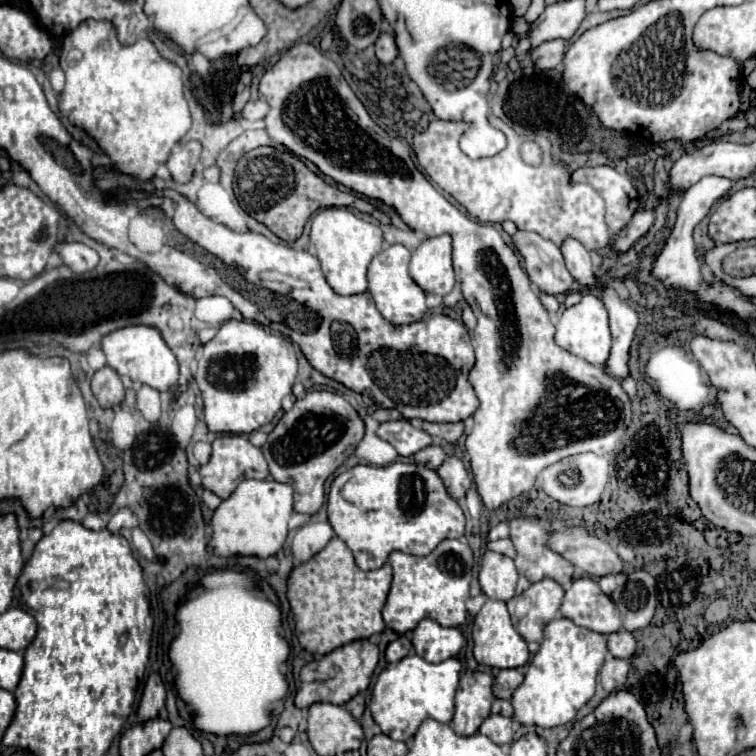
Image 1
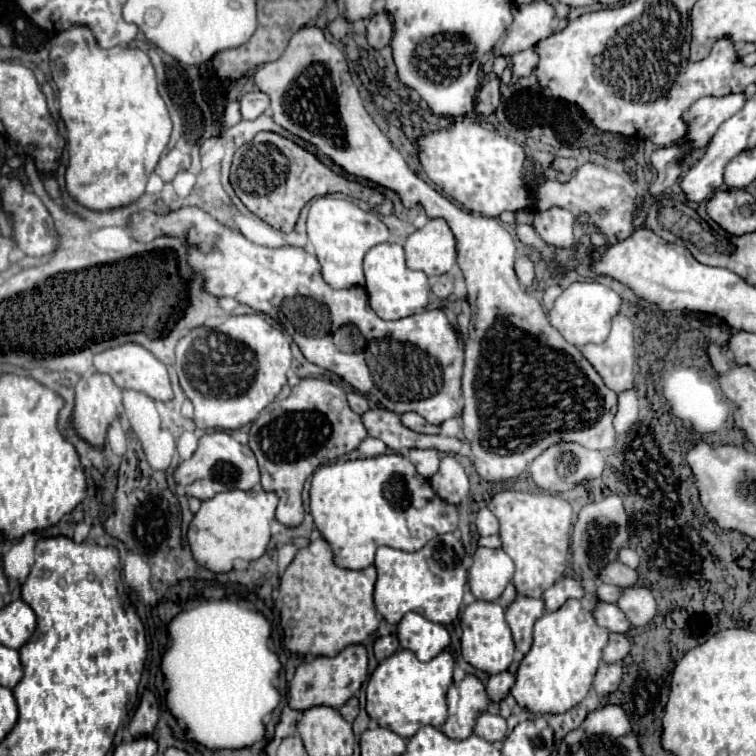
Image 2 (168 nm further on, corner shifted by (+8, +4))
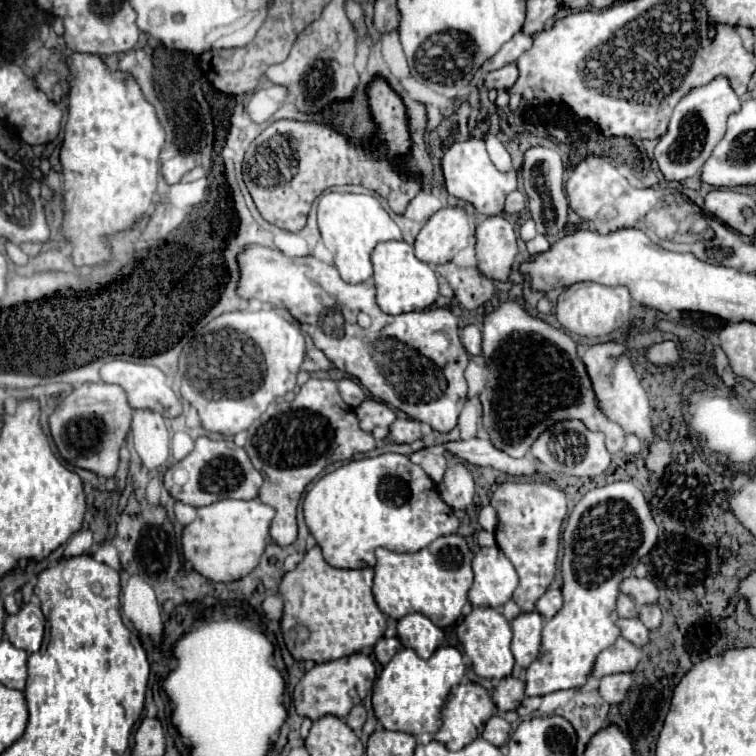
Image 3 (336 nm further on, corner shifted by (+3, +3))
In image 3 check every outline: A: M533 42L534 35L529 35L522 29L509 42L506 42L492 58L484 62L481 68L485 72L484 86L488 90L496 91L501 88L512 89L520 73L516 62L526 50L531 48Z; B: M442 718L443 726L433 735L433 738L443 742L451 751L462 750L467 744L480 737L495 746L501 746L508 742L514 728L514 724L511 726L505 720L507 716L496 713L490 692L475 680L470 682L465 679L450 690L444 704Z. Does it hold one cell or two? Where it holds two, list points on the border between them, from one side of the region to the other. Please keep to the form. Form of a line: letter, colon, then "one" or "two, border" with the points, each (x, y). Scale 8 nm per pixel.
A: two, border (515, 63), (506, 63), (485, 74)
B: two, border (496, 713), (484, 723), (480, 733), (481, 736)

